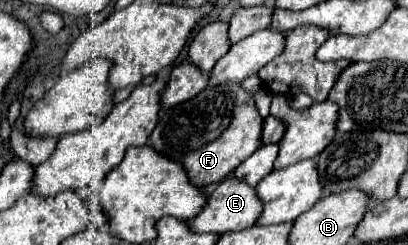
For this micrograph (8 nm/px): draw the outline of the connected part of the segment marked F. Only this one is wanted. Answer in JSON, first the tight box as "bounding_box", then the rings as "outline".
{"bounding_box":[150,82,264,186],"outline":[[[224,82],[166,110],[150,134],[150,146],[172,160],[180,160],[194,184],[208,186],[230,176],[262,146],[262,124],[264,118],[254,106],[254,96],[236,82]]]}

